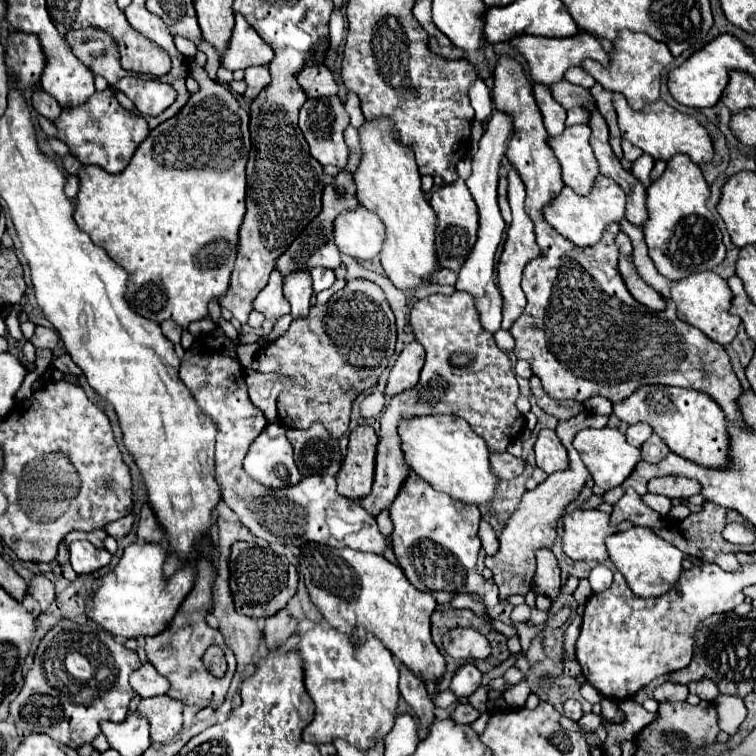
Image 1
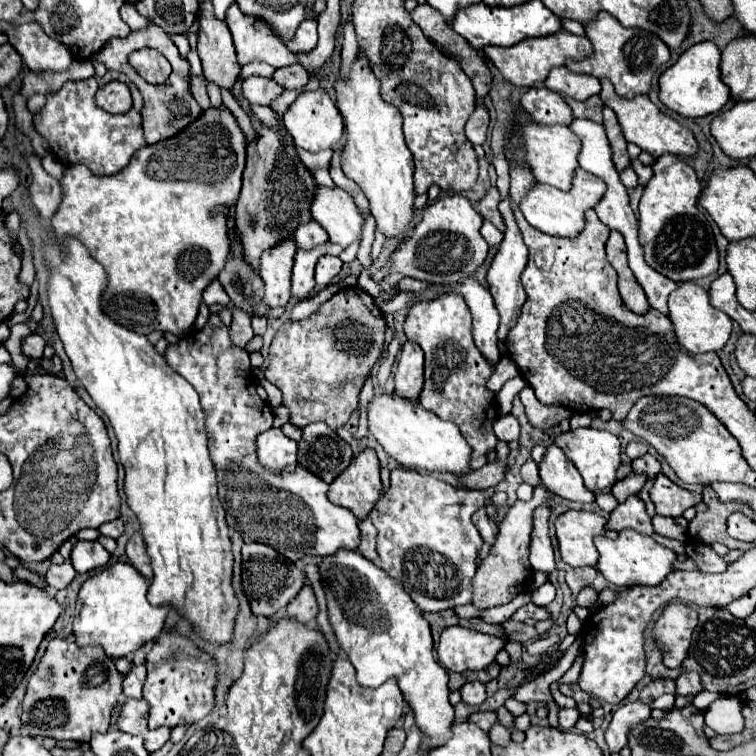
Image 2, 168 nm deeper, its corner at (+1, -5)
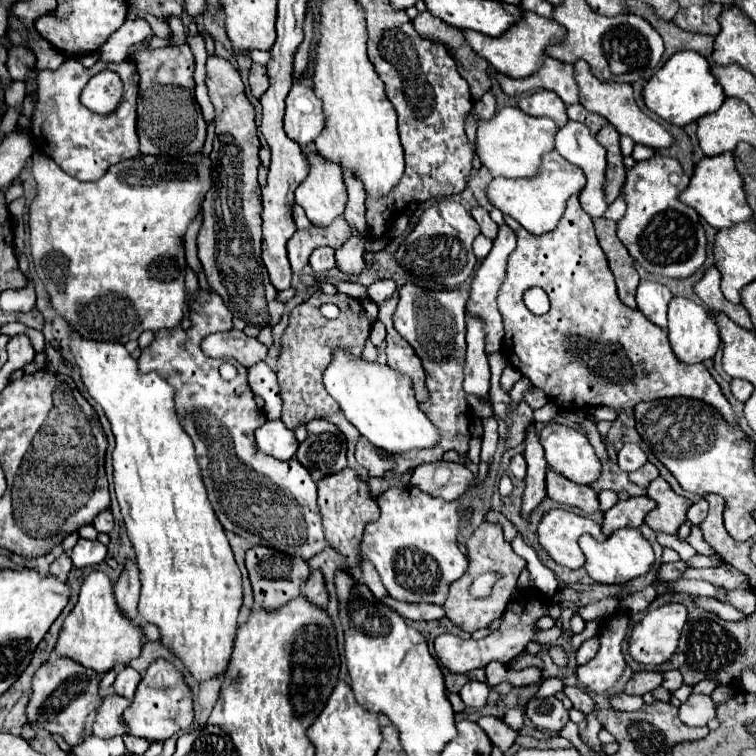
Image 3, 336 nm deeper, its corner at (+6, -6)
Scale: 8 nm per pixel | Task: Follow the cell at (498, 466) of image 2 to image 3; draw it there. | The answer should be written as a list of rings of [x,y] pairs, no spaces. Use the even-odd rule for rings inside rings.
[[[434,462],[434,464],[420,464],[414,468],[410,484],[418,490],[442,498],[442,500],[456,500],[474,480],[474,474],[456,462]]]

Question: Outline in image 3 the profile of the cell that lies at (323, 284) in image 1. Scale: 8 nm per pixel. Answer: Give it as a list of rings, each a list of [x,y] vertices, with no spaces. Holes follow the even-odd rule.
[[[320,246],[318,250],[314,250],[314,254],[310,256],[310,266],[314,268],[314,272],[326,272],[330,268],[336,266],[334,260],[334,250],[328,246]]]

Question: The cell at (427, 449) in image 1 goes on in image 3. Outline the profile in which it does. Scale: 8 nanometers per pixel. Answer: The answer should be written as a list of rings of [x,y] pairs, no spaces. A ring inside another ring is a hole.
[[[336,348],[332,362],[324,370],[324,386],[340,404],[346,420],[352,422],[366,440],[386,452],[396,454],[412,448],[430,448],[440,440],[434,424],[430,424],[418,408],[410,378],[388,364],[370,362],[362,356],[352,356],[344,348]]]

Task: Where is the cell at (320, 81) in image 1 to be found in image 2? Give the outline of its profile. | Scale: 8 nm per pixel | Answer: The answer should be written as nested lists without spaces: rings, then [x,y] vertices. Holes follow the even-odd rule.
[[[295,63],[289,67],[281,67],[273,73],[273,81],[283,89],[303,89],[309,83],[309,73],[303,65]]]

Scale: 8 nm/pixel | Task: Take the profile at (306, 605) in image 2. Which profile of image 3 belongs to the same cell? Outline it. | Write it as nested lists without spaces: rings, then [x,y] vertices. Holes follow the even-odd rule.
[[[314,570],[310,574],[310,578],[306,580],[306,584],[302,588],[302,596],[308,598],[312,604],[316,604],[320,608],[326,608],[326,604],[328,604],[328,592],[326,592],[326,582],[324,582],[322,572]]]

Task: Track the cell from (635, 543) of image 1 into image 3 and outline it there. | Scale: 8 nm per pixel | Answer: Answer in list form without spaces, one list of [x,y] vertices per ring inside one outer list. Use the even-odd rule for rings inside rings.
[[[620,528],[618,532],[614,532],[608,540],[598,542],[592,536],[580,536],[578,540],[584,556],[586,556],[586,572],[592,580],[600,582],[600,584],[622,584],[628,582],[632,578],[644,576],[652,570],[654,566],[654,552],[652,546],[648,544],[648,540],[640,534],[638,528]]]

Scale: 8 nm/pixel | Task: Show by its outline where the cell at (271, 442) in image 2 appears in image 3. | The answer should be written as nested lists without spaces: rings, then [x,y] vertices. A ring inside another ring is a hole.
[[[266,420],[266,424],[256,430],[256,444],[264,454],[278,460],[290,460],[298,450],[294,432],[288,430],[282,420]]]

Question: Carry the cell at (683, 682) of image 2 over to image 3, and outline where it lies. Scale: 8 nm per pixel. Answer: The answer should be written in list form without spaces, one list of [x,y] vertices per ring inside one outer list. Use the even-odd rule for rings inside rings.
[[[668,670],[668,672],[662,672],[664,680],[662,680],[662,686],[670,692],[676,692],[680,686],[682,686],[682,674],[678,670]]]

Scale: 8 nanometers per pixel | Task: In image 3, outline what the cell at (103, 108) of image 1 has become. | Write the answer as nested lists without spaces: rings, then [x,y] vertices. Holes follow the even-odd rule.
[[[66,60],[58,70],[42,70],[38,74],[40,100],[36,100],[36,110],[30,128],[36,148],[46,156],[50,156],[64,172],[68,172],[78,180],[98,180],[112,164],[118,164],[128,158],[136,158],[140,154],[138,136],[136,136],[138,88],[124,88],[120,106],[108,116],[94,114],[84,104],[80,104],[82,88],[94,74],[98,74],[98,70],[114,70],[126,86],[138,84],[136,66],[130,60],[118,64],[98,62],[90,70],[82,68],[80,62],[76,60]]]

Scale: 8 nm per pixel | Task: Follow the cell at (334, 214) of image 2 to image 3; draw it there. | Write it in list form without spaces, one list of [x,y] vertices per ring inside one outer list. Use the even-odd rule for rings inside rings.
[[[318,152],[306,156],[310,160],[310,174],[296,188],[296,202],[306,210],[312,224],[328,226],[344,214],[346,186],[342,166],[324,160]]]

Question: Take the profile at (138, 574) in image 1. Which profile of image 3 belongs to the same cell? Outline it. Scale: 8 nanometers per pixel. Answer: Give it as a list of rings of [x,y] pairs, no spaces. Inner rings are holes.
[[[92,572],[86,576],[80,598],[72,612],[66,616],[62,630],[56,640],[56,654],[60,658],[70,658],[96,674],[104,674],[120,664],[128,664],[130,660],[140,656],[142,650],[142,630],[132,620],[124,618],[114,600],[114,584],[104,572]]]

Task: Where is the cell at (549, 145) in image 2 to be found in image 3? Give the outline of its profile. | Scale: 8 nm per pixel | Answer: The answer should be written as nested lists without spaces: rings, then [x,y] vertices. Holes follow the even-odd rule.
[[[504,106],[490,120],[482,120],[482,126],[478,126],[476,154],[492,176],[530,178],[538,172],[542,154],[554,148],[554,136],[556,124],[550,118],[534,118],[524,114],[520,108]]]

